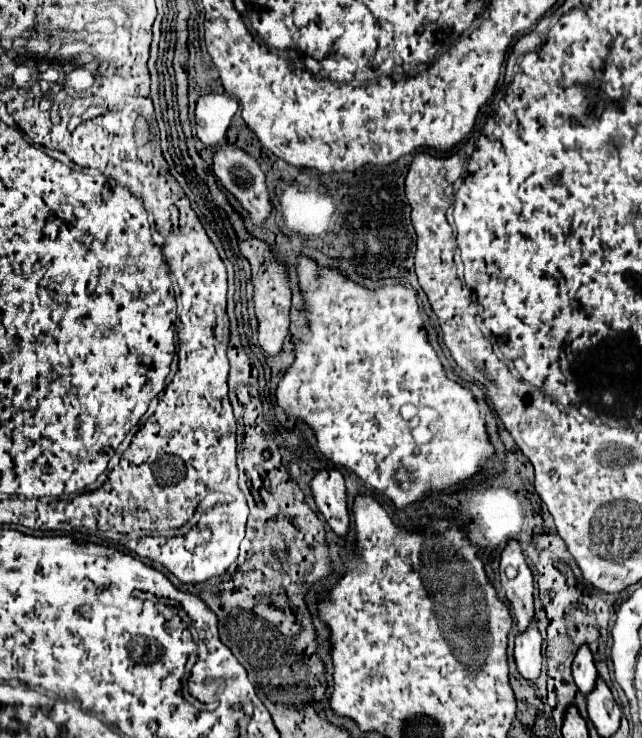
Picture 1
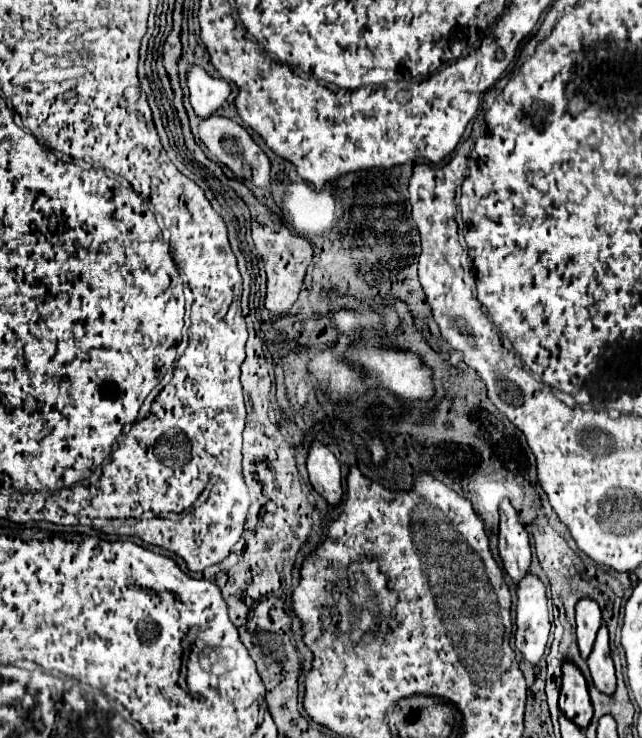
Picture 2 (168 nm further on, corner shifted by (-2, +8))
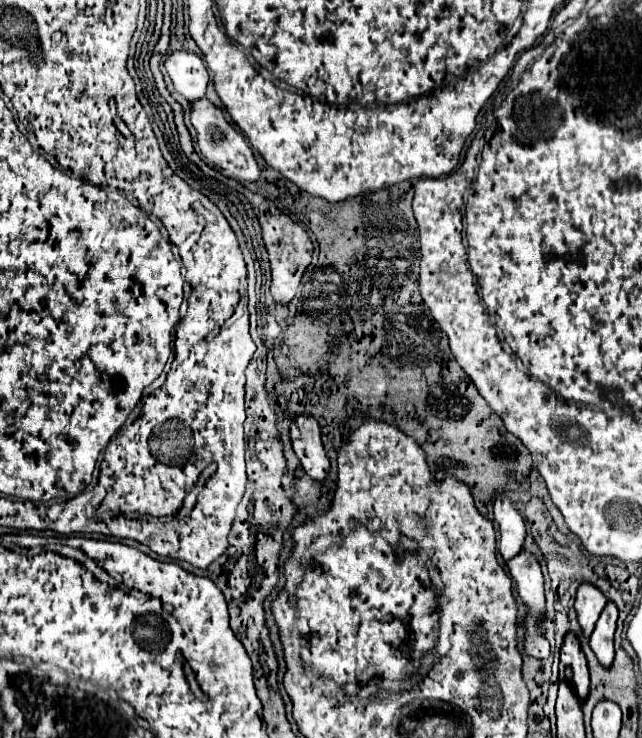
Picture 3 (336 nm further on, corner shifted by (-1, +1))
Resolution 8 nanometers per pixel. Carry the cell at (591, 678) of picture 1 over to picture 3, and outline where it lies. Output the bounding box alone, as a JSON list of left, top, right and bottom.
[574,583,606,637]

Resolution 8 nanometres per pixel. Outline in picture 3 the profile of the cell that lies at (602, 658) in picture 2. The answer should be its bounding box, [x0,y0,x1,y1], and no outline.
[590,603,618,669]

